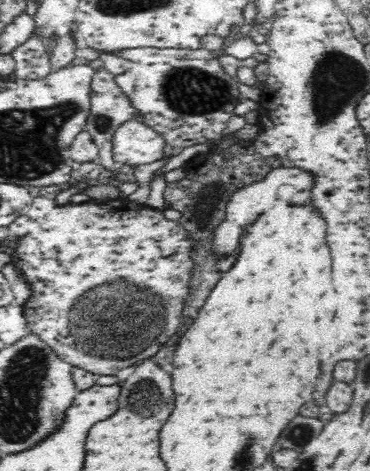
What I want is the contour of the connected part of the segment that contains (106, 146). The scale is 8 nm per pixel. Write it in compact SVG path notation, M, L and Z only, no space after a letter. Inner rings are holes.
M100 67L95 70L92 82L90 82L90 114L88 118L86 118L85 128L99 149L98 164L103 169L107 169L112 173L123 170L114 160L112 145L113 135L121 124L134 118L134 116L141 115L132 106L126 93L117 85L117 81L114 80L114 77L115 76L105 67Z

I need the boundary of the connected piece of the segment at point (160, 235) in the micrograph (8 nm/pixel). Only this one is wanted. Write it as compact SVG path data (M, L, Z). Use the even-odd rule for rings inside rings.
M116 199L108 201L91 201L86 204L71 204L57 206L48 214L36 220L35 230L23 236L17 242L14 252L11 254L12 265L23 274L23 279L30 285L30 298L22 306L26 326L38 339L44 341L56 354L71 364L73 367L82 368L98 376L112 376L122 368L135 366L144 359L150 358L158 352L159 348L174 336L176 328L181 326L182 311L185 307L186 297L189 295L189 282L194 272L193 244L187 235L186 229L179 221L168 220L164 212L153 210L147 206L137 205L128 199Z

